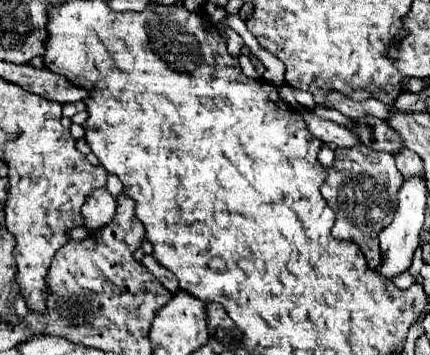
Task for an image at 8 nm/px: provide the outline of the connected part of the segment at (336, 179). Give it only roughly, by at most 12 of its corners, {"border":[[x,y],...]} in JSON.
{"border":[[335,149],[321,185],[333,237],[371,269],[401,179],[391,153]]}

